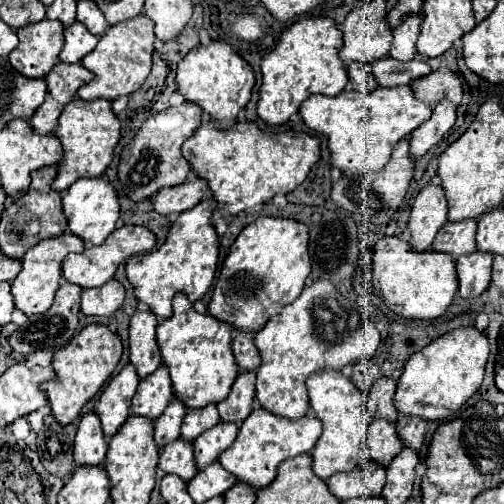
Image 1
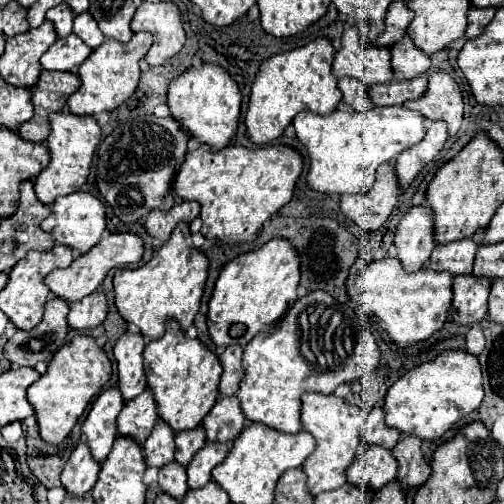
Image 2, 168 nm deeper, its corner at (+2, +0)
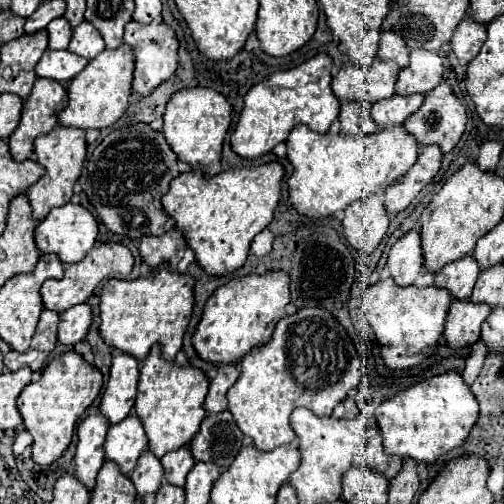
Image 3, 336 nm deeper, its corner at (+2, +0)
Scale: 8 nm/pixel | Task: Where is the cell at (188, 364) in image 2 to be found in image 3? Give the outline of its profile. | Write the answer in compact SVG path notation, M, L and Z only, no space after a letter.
M159 344L151 348L141 366L135 414L143 420L149 438L149 450L153 450L155 456L161 458L163 454L189 444L191 438L199 432L199 424L207 414L203 408L207 388L209 378L201 368L195 368L191 364L177 366L175 362L163 358Z

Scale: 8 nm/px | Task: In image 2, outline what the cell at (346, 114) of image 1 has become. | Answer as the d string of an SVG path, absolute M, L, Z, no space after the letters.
M339 106L327 116L301 112L293 118L299 142L309 154L307 186L323 194L365 194L373 186L375 172L381 164L393 164L399 154L421 142L425 136L425 118L409 112L405 106L371 108L365 114L349 112Z

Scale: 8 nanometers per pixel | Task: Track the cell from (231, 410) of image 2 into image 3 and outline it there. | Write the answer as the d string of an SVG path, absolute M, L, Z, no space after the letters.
M229 410L219 414L207 414L201 422L201 430L191 440L191 452L195 460L215 462L227 468L243 446L243 432L235 426Z

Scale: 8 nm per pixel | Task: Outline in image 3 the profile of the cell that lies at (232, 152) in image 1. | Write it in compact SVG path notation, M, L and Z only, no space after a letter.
M279 162L231 168L217 176L189 170L171 180L169 192L161 202L165 212L175 220L175 226L183 230L205 272L221 276L245 264L251 240L273 220L283 178L285 168Z

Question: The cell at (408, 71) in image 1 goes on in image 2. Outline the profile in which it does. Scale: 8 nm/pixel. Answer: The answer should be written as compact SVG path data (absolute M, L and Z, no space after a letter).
M417 76L417 80L401 80L401 82L391 82L391 84L379 84L369 90L369 96L375 106L397 106L405 104L407 100L415 100L423 96L427 90L427 78Z

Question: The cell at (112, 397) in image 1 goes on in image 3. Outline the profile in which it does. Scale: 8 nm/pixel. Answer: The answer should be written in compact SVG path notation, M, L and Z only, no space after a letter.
M89 414L77 428L77 454L75 454L75 476L91 490L95 486L97 472L103 466L105 452L103 442L109 430L109 420L101 414Z

